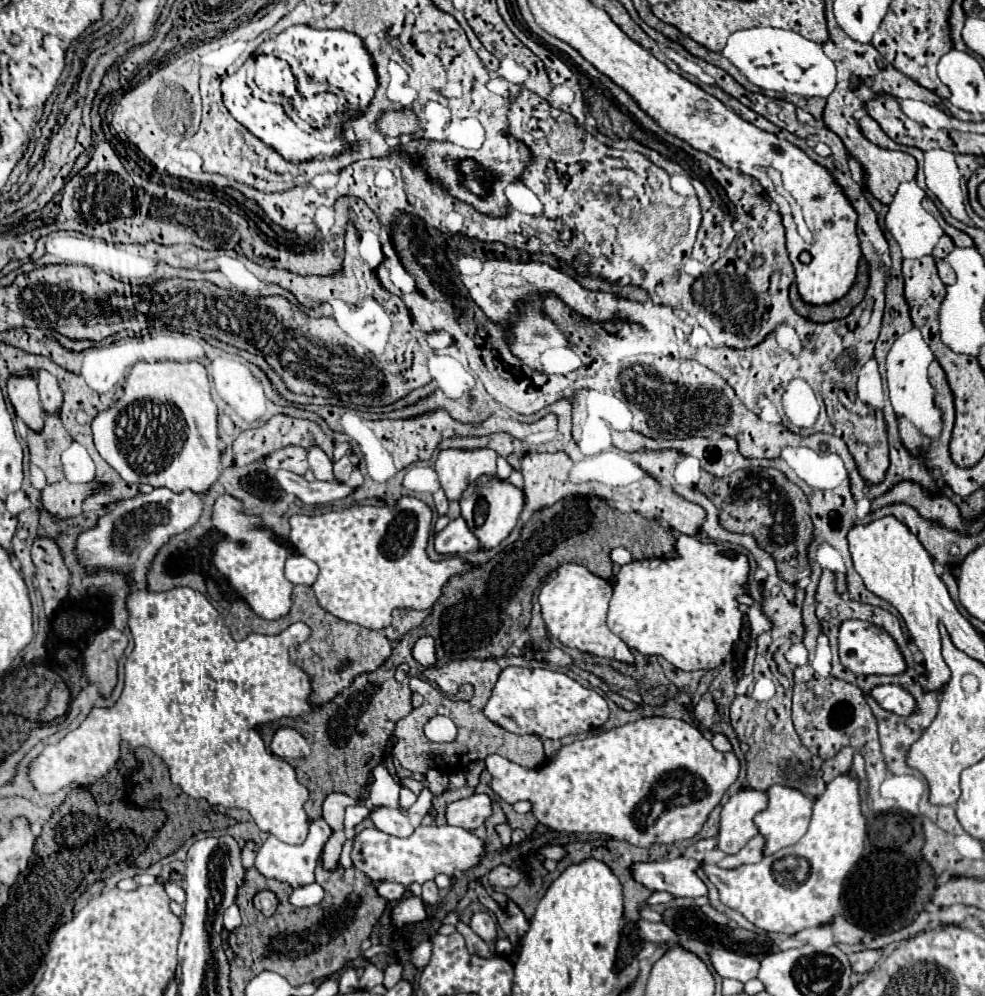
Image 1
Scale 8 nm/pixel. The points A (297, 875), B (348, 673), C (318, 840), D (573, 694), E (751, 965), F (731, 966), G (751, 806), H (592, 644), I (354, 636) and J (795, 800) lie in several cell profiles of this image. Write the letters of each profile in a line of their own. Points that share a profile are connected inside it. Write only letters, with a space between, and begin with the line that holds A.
A C
B I
D
E F
G
H
J

